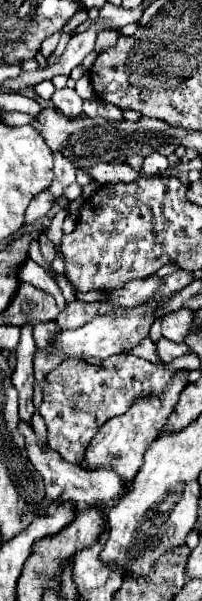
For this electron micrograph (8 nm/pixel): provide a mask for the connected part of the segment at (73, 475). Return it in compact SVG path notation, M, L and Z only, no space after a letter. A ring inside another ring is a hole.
M26 422L18 424L18 432L26 438L26 452L30 462L34 464L34 468L40 472L40 476L44 478L44 488L46 488L46 496L50 500L74 500L78 502L78 506L90 506L96 502L104 502L104 504L114 504L118 502L118 498L124 496L126 486L122 484L122 478L114 472L114 470L106 470L106 468L98 468L98 470L82 470L76 464L70 464L66 460L62 460L62 456L50 448L42 450L38 444L38 436L32 430L32 426L28 426Z

